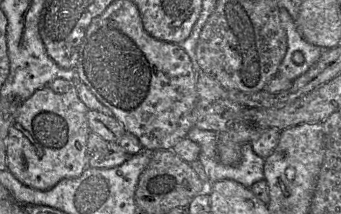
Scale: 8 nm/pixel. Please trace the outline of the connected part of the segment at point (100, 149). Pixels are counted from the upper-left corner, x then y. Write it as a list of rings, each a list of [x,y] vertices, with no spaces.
[[[90,132],[87,139],[88,167],[97,169],[113,168],[129,158],[118,142],[108,142],[96,133]]]

